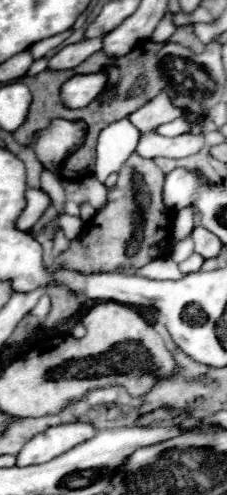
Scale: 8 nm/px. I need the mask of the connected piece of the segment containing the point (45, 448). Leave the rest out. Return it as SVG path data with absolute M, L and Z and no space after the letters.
M67 422L59 426L49 426L45 432L37 434L23 446L23 450L17 454L17 464L31 466L49 462L55 456L71 450L73 446L93 438L95 434L97 430L89 422Z

